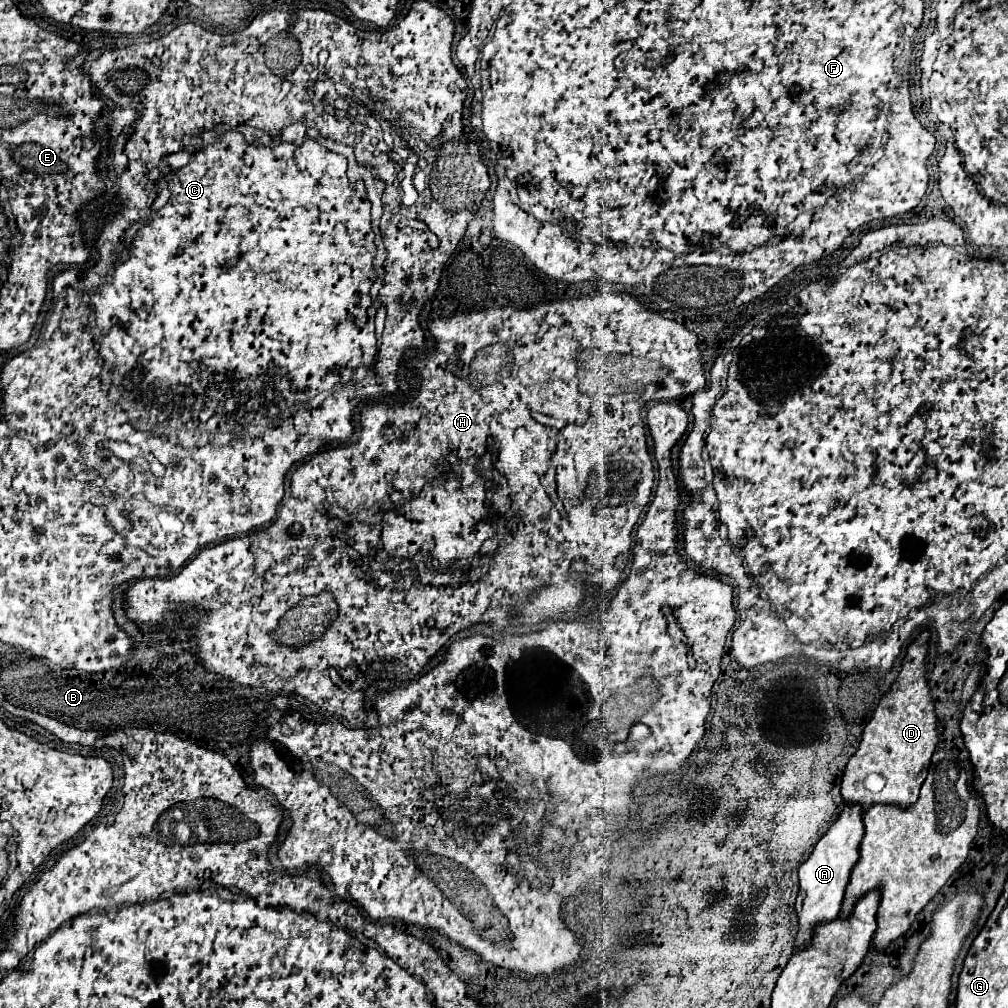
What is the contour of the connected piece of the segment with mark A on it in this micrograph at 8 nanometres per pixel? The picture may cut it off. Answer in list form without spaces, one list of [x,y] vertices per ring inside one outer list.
[[[847,803],[841,811],[839,819],[831,825],[831,829],[819,839],[809,859],[799,867],[799,897],[795,903],[795,911],[799,917],[799,933],[795,945],[805,945],[809,937],[813,937],[813,927],[825,921],[837,919],[845,895],[845,887],[851,875],[853,865],[859,859],[859,843],[865,835],[861,805]]]

